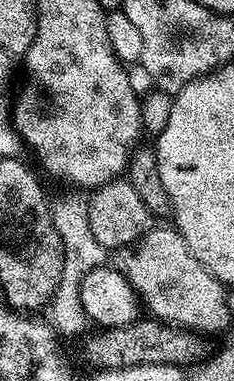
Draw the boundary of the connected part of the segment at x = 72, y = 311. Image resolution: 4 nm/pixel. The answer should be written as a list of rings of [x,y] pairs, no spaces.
[[[84,204],[77,205],[74,209],[54,208],[53,222],[55,231],[59,231],[59,239],[63,247],[63,271],[59,287],[47,307],[47,314],[49,313],[47,321],[62,338],[73,337],[76,333],[83,332],[85,328],[90,328],[89,316],[83,311],[81,303],[81,284],[86,275],[106,264],[107,251],[91,231],[89,210]]]

